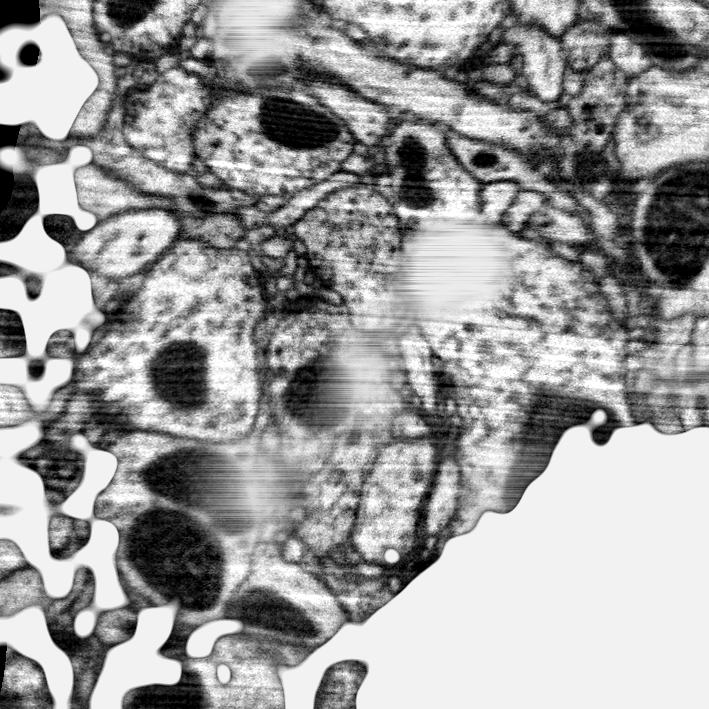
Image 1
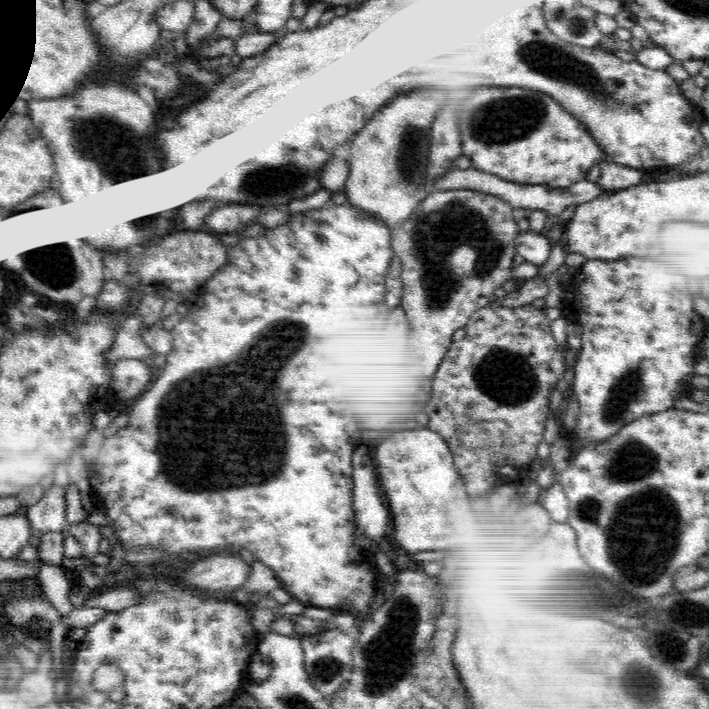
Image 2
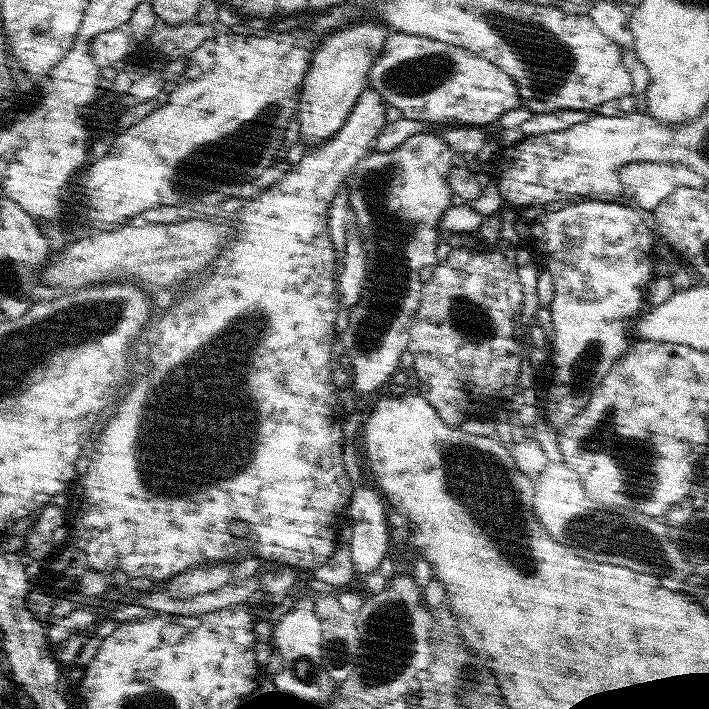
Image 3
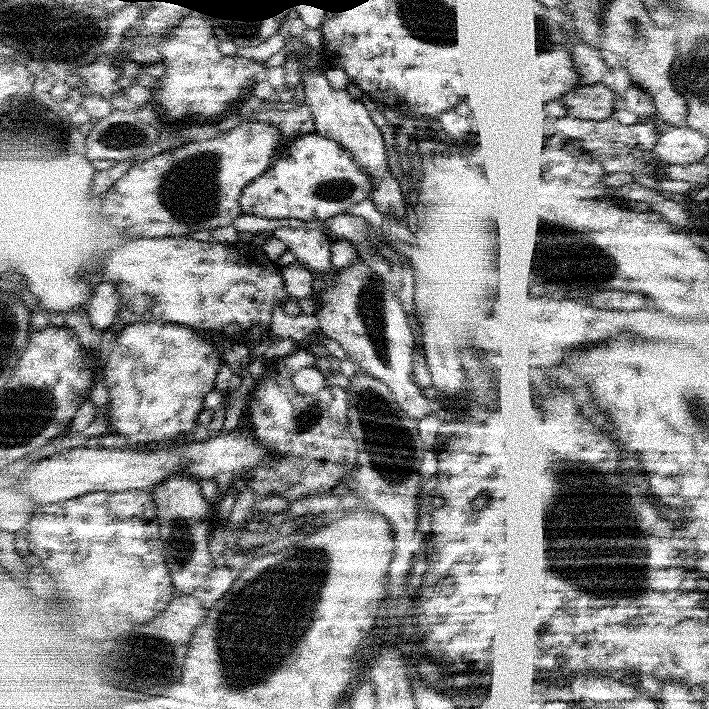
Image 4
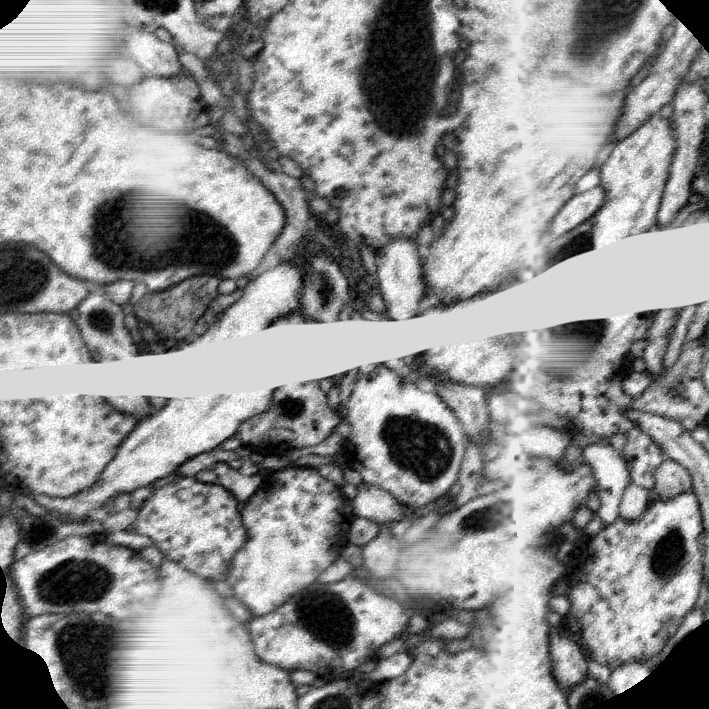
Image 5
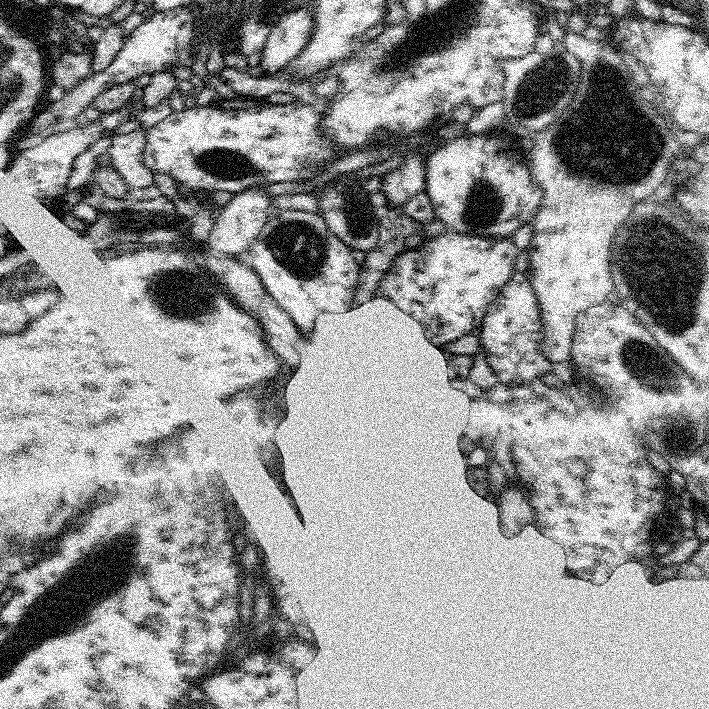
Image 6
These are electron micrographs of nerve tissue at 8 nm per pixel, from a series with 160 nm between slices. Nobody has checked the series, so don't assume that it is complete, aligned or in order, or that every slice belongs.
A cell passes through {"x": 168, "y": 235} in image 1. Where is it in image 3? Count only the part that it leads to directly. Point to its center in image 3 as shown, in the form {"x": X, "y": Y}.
{"x": 648, "y": 183}

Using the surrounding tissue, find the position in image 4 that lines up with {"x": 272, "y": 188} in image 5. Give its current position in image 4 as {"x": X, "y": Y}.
{"x": 403, "y": 558}

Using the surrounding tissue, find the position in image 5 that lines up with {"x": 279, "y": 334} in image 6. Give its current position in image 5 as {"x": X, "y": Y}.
{"x": 395, "y": 365}

